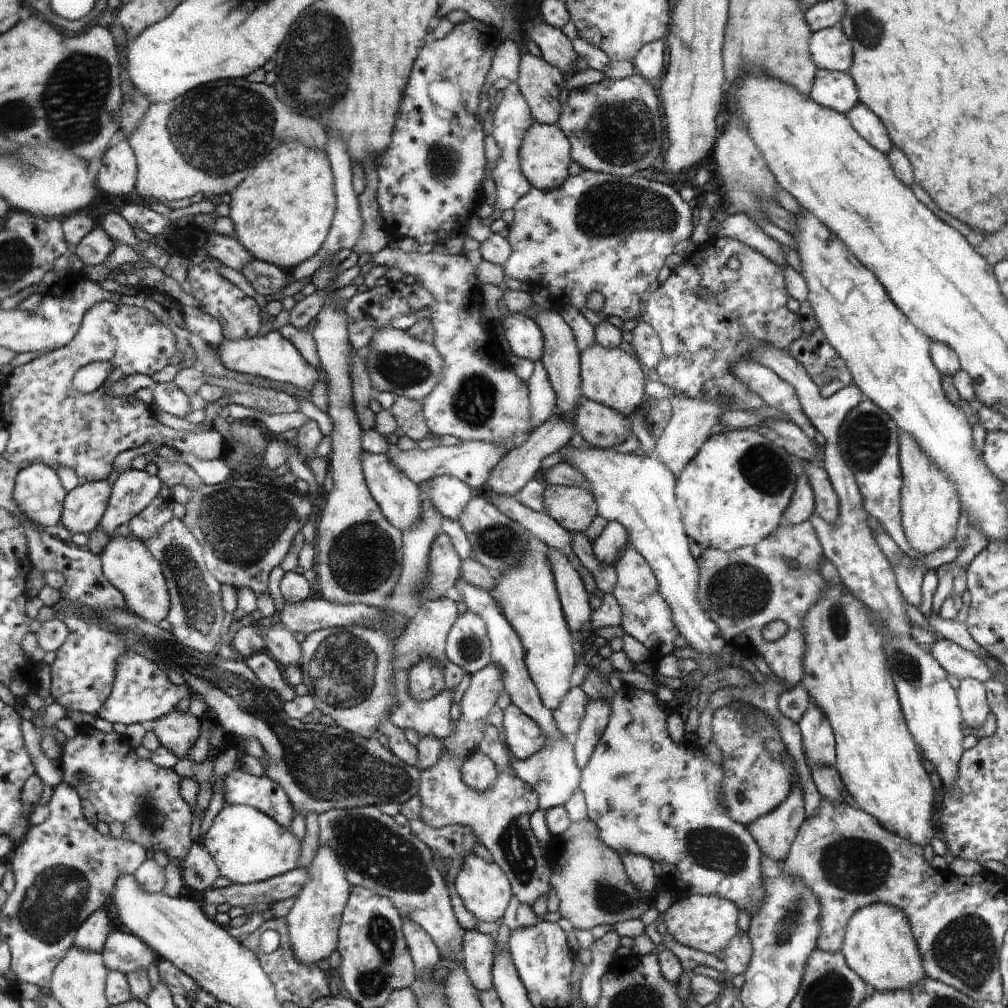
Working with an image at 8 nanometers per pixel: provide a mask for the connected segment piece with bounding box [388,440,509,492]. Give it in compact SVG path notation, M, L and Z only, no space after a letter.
M393 440L392 449L388 452L389 458L417 485L430 480L430 478L445 475L458 478L461 482L468 484L470 489L475 492L482 492L487 487L491 471L501 462L505 454L509 452L508 448L506 448L506 442L500 444L485 441L464 441L464 444L459 444L458 446L440 445L426 451L415 448L412 451L405 452L399 450L394 445L395 441Z

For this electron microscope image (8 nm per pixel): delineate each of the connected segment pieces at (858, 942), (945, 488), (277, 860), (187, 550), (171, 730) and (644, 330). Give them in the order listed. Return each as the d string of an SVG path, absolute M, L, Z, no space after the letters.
M873 903L854 912L846 926L840 952L871 990L908 989L928 977L909 918L900 908L888 903Z
M900 433L900 464L904 476L904 485L901 487L901 526L910 549L916 555L926 557L946 548L954 538L960 516L957 487L905 433Z
M226 802L203 840L216 858L222 875L236 883L260 883L296 868L300 856L300 840L290 830L250 807Z
M175 518L159 537L152 538L145 544L163 565L166 579L169 580L173 607L168 620L172 624L173 634L187 648L205 656L212 654L227 641L222 634L227 612L222 596L223 583L207 566L205 548L202 547L201 540L184 520Z
M176 710L156 722L153 730L164 747L173 751L179 759L188 759L200 740L201 727L202 720L190 712Z
M640 319L638 326L633 330L633 335L631 345L640 364L647 370L656 369L662 357L661 343L652 326Z

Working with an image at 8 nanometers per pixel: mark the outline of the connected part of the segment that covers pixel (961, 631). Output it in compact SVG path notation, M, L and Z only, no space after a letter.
M931 612L926 617L928 626L934 629L934 633L942 636L946 641L954 642L957 646L964 648L974 655L984 655L986 652L980 647L970 635L965 623L955 622L954 619L942 619L940 616Z

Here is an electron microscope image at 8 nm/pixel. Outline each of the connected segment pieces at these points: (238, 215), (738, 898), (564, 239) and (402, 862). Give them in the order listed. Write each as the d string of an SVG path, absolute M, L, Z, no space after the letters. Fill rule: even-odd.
M291 140L266 156L232 194L231 219L238 240L254 259L295 269L313 258L328 240L336 217L336 182L324 150Z
M624 684L621 690L615 692L610 704L611 716L607 728L597 743L588 764L586 764L584 770L581 770L580 783L580 790L583 792L585 806L587 807L587 819L597 824L601 840L620 856L624 856L627 853L646 856L652 863L660 862L660 864L664 864L666 862L666 866L678 868L680 870L678 878L684 882L684 892L686 894L720 895L721 898L729 899L732 903L736 904L740 908L740 911L745 911L749 915L749 918L752 915L756 915L762 907L766 896L761 876L761 857L763 853L753 838L752 832L748 830L748 827L734 820L730 824L728 811L722 808L722 802L716 802L716 808L714 808L714 796L719 796L720 794L723 779L725 778L724 770L720 765L714 765L707 757L704 758L701 753L693 752L685 743L676 745L672 742L668 732L666 732L666 714L658 706L654 694L648 694L648 692L642 692L642 690Z
M586 169L578 176L570 176L560 190L542 191L532 187L513 209L516 214L506 239L512 255L504 266L505 275L518 281L538 282L550 290L553 299L559 296L594 326L611 316L624 321L634 319L642 294L656 280L654 272L664 266L666 256L674 252L676 244L690 238L694 228L690 208L686 210L686 202L674 188L660 182L648 182L637 175L616 178ZM596 291L605 296L605 307L599 315L586 306L589 295Z
M378 806L355 807L352 809L333 809L318 816L320 826L320 840L322 845L328 845L338 854L340 862L346 866L350 883L368 887L392 900L400 912L400 916L417 923L430 939L435 943L439 956L444 961L464 966L463 938L464 932L453 912L449 888L438 872L433 862L433 852L424 843L420 842L413 832L404 826L398 826L392 817L383 814Z

